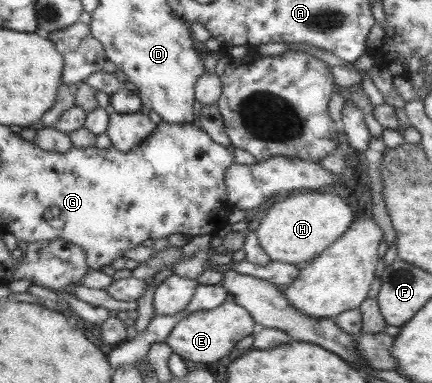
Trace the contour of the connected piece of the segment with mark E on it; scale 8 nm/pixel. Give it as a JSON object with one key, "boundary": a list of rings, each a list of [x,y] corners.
{"boundary":[[[226,301],[214,310],[198,311],[177,322],[164,343],[172,353],[181,356],[186,362],[204,367],[209,362],[217,362],[229,355],[239,341],[243,341],[254,331],[255,322],[247,310],[235,302]]]}

